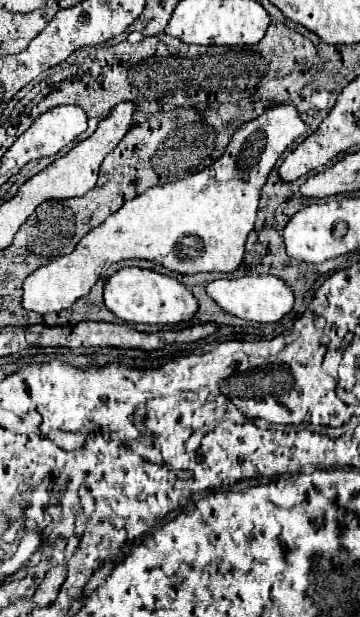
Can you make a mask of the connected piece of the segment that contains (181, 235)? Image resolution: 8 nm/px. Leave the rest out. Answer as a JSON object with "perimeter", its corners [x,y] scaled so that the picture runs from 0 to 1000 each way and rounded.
{"perimeter":[[[764,169],[731,178],[725,188],[669,201],[653,217],[642,220],[642,230],[625,243],[625,250],[597,259],[586,269],[575,269],[564,279],[547,279],[525,288],[425,301],[403,314],[353,324],[319,347],[308,347],[286,363],[258,370],[219,399],[175,415],[158,418],[114,434],[103,434],[69,457],[64,457],[64,486],[58,496],[69,502],[92,502],[103,509],[136,509],[136,506],[169,506],[192,499],[214,483],[231,483],[247,476],[253,464],[292,447],[297,434],[336,421],[419,421],[447,431],[458,431],[475,441],[503,444],[553,444],[553,441],[653,441],[664,428],[675,425],[681,412],[681,389],[692,376],[703,373],[714,337],[719,337],[719,311],[764,269],[769,256],[853,211],[831,178],[808,169]]]}

